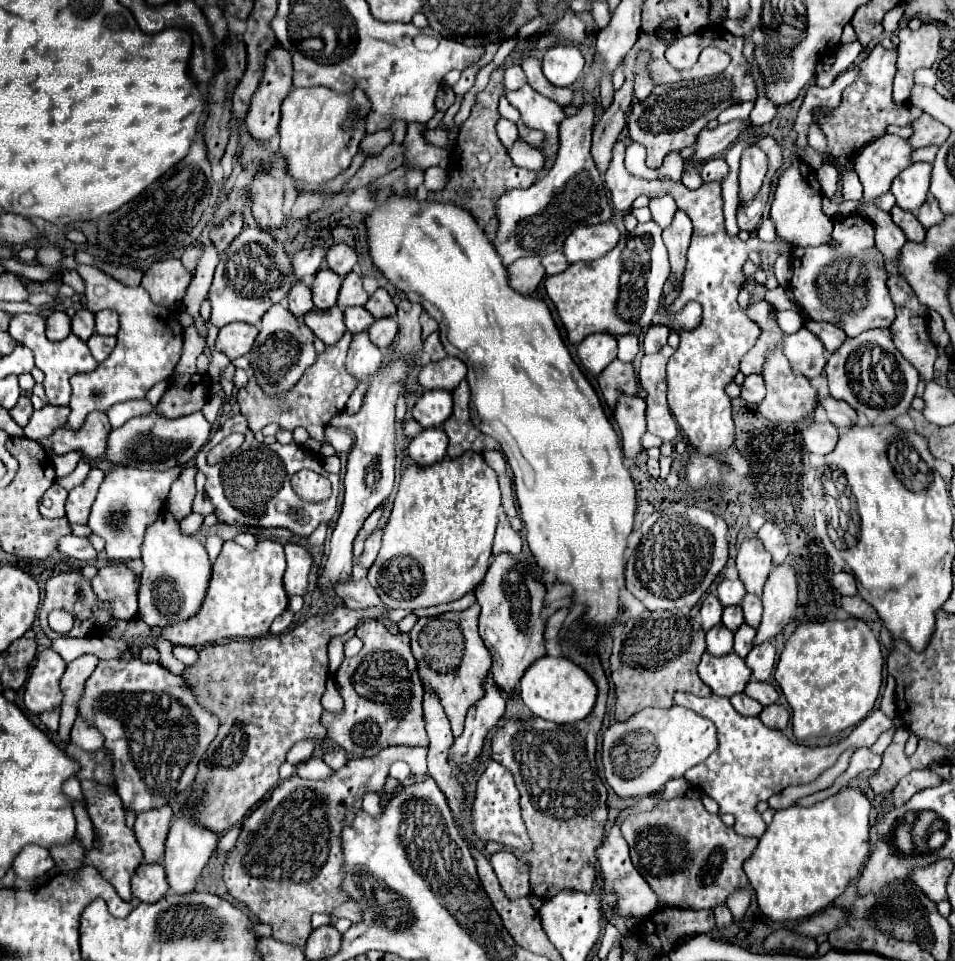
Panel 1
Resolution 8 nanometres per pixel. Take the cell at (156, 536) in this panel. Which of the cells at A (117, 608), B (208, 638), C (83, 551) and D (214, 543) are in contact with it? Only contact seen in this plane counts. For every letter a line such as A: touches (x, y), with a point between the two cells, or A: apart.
A: touches (137, 596)
B: touches (200, 605)
C: apart
D: touches (207, 553)

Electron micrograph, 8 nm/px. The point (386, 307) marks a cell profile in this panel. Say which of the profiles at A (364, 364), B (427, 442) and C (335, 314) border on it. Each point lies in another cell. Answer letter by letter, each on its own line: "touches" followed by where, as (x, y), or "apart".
A: apart
B: apart
C: apart

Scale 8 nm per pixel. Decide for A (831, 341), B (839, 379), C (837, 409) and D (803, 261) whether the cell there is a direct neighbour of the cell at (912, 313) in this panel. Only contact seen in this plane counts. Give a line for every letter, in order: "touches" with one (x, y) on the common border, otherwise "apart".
A: apart
B: touches (902, 355)
C: apart
D: touches (890, 298)

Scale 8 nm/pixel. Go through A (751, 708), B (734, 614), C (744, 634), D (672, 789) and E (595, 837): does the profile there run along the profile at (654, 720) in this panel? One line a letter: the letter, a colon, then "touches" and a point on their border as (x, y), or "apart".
A: apart
B: apart
C: apart
D: touches (672, 779)
E: touches (604, 781)

